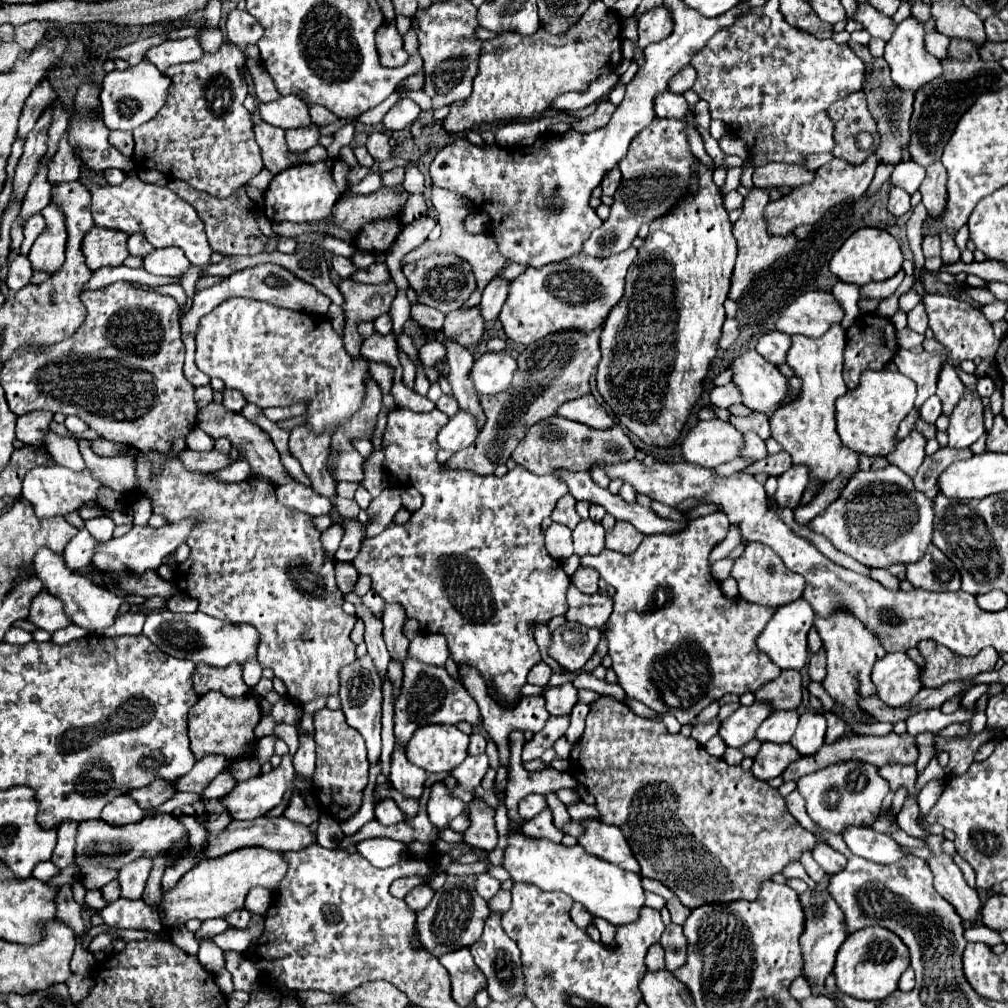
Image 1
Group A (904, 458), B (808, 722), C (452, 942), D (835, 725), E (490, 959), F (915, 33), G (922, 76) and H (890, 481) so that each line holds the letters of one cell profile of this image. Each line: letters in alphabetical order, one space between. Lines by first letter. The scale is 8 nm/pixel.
A
B
C
D
E
F G
H

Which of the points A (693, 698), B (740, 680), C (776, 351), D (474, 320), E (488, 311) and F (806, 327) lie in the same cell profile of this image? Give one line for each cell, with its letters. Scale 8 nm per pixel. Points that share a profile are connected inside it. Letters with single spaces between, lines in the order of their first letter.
A B
C
D
E
F

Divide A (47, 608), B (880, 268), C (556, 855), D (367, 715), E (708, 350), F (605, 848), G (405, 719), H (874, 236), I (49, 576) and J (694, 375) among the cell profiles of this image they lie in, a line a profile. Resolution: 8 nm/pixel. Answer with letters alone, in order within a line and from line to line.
A
B H
C
D
E J
F
G
I

